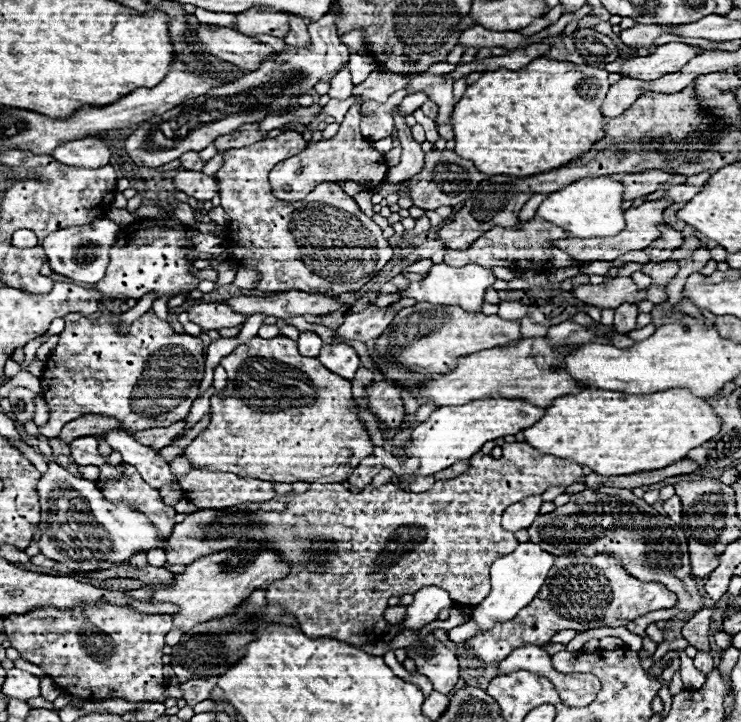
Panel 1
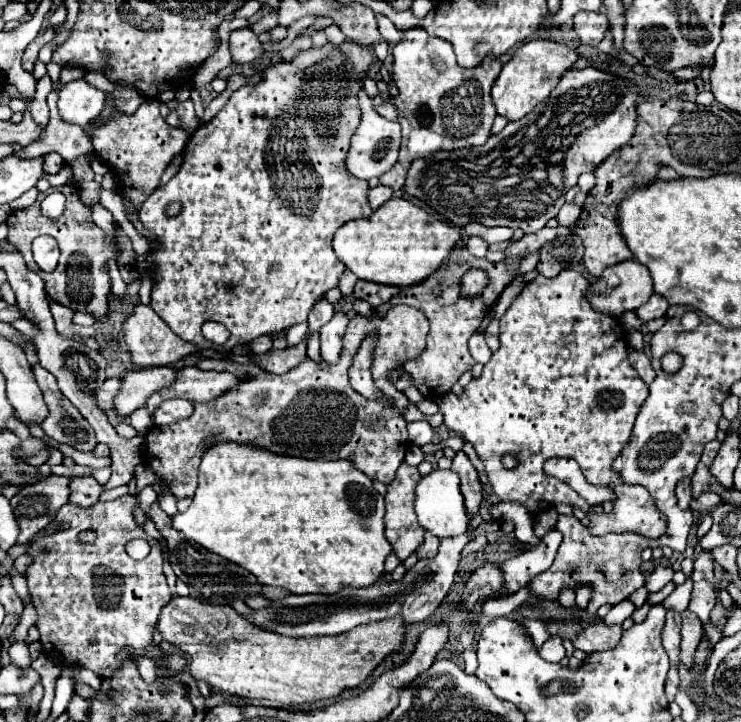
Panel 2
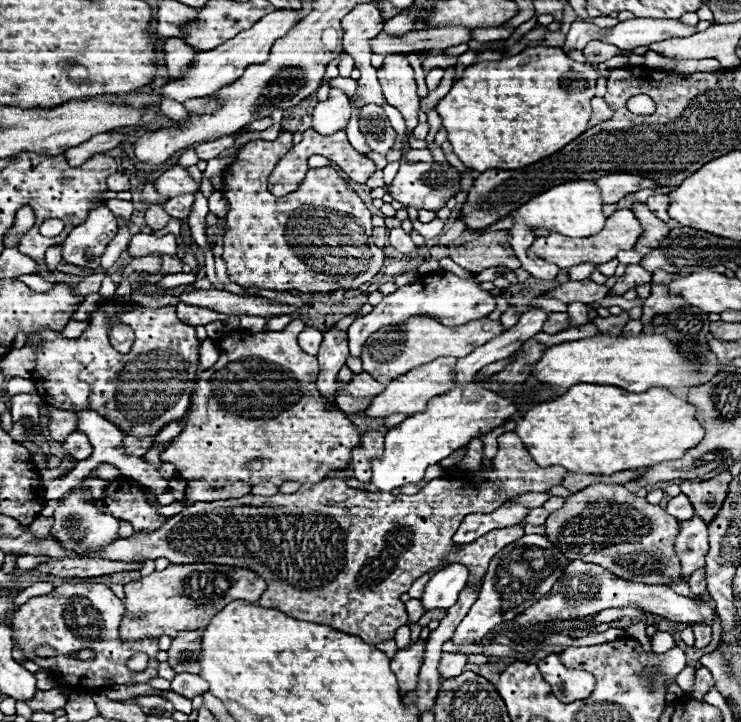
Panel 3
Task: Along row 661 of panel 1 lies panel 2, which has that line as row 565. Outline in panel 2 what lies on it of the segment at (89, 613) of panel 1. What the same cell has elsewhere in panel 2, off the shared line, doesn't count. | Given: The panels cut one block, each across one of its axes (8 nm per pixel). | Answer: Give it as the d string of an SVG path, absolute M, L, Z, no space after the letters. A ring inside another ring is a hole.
M126 494L122 498L116 498L112 502L98 502L92 510L80 510L78 506L64 504L58 512L52 524L64 524L68 522L68 530L54 530L46 532L44 536L38 536L34 544L28 546L26 556L32 558L32 564L26 568L26 580L28 590L38 614L36 628L40 632L40 644L44 656L52 658L54 662L62 662L68 666L82 666L92 670L94 674L108 678L112 672L120 666L118 660L114 660L114 654L122 646L132 646L138 654L148 654L162 658L158 646L152 646L152 634L156 630L156 620L160 614L160 608L170 602L170 586L166 582L166 576L162 572L162 550L154 538L150 538L144 528L134 518L134 508L138 508L138 496ZM80 530L94 530L96 540L92 544L78 542ZM134 538L144 538L152 550L144 560L132 560L126 554L126 544ZM46 548L48 554L40 554L40 550Z

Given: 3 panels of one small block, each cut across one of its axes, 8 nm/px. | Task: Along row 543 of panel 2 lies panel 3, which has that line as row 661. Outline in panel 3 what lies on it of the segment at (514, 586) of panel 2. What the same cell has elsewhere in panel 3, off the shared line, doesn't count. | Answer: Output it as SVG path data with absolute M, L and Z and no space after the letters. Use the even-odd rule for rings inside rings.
M548 654L544 660L538 662L544 680L552 686L552 692L562 702L574 702L588 698L596 684L595 677L583 670L568 670L560 662L560 654Z

